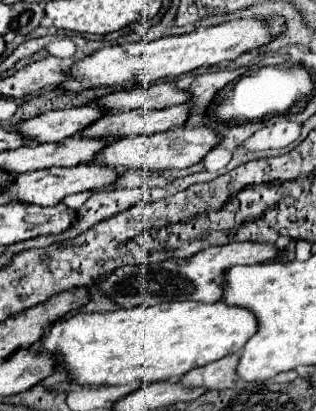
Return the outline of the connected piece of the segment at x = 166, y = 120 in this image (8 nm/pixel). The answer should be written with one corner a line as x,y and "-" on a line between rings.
190,104
170,106
162,110
130,110
130,112
112,112
88,126
80,136
102,138
102,136
140,136
166,132
170,128
184,126
190,116

